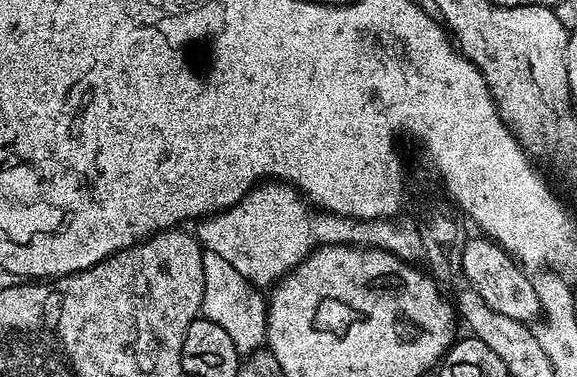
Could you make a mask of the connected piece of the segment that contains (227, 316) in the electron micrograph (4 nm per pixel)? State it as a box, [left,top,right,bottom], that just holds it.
[200,252,268,355]

